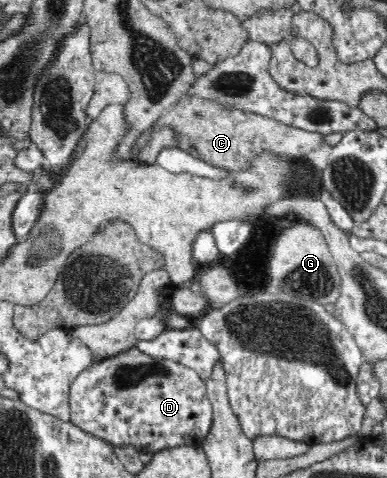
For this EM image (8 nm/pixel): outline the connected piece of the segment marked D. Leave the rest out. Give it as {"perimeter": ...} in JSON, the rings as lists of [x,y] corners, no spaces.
{"perimeter":[[[132,348],[117,353],[112,357],[96,361],[87,370],[78,374],[78,377],[72,381],[70,391],[68,393],[68,407],[70,411],[70,420],[76,427],[82,429],[86,433],[96,436],[111,443],[112,445],[131,445],[136,448],[139,453],[160,453],[162,449],[168,449],[176,445],[195,445],[201,447],[201,442],[208,435],[209,426],[212,425],[212,404],[207,396],[206,382],[193,369],[186,367],[178,362],[162,359],[161,357],[152,357],[138,348]]]}

